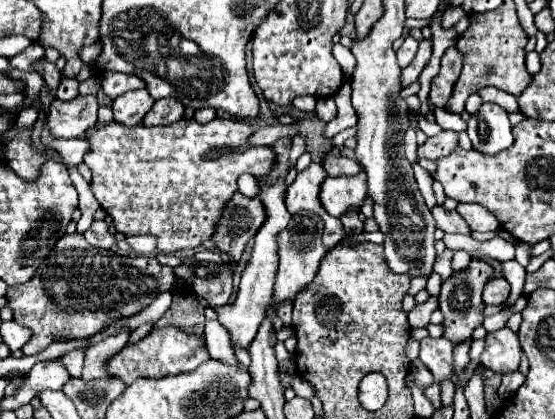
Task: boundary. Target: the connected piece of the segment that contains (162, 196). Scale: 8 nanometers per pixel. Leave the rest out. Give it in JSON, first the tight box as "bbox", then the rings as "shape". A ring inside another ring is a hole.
{"bbox":[84,119,274,253],"shape":[[[180,119],[174,127],[122,127],[112,121],[88,137],[90,151],[84,163],[92,171],[92,191],[102,209],[112,217],[116,231],[124,235],[154,235],[156,249],[172,253],[198,247],[202,241],[210,239],[222,207],[230,199],[230,193],[236,191],[238,175],[250,173],[262,177],[270,171],[274,153],[270,147],[250,147],[246,139],[252,133],[252,125],[238,119],[214,119],[206,125],[194,119]],[[204,163],[212,163],[212,173]]]}

